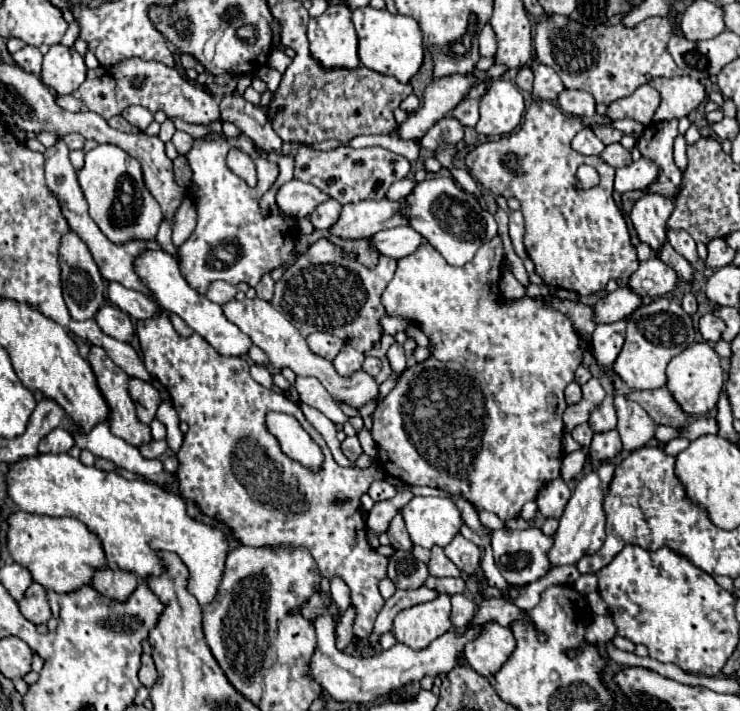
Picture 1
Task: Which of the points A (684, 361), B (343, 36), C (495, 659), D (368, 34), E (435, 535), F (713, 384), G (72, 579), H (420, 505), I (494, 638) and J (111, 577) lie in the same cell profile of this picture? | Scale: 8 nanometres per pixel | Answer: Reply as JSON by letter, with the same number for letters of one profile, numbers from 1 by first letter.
{"A":1,"B":2,"C":3,"D":4,"E":5,"F":1,"G":6,"H":5,"I":3,"J":7}

